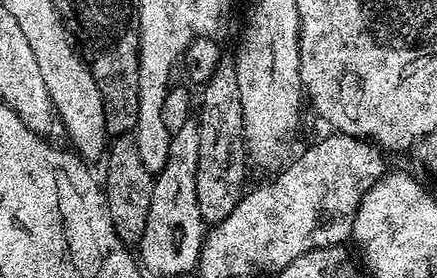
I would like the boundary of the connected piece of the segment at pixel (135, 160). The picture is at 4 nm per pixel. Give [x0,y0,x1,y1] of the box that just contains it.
[103,133,154,246]

